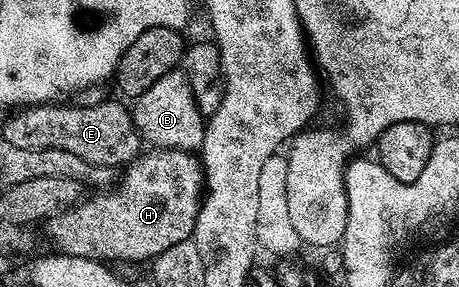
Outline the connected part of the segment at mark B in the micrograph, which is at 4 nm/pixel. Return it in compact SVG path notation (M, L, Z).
M181 69L165 73L161 81L153 81L153 85L149 85L149 89L134 100L133 114L140 140L152 148L168 147L195 153L203 146L205 117L197 109L187 75Z

